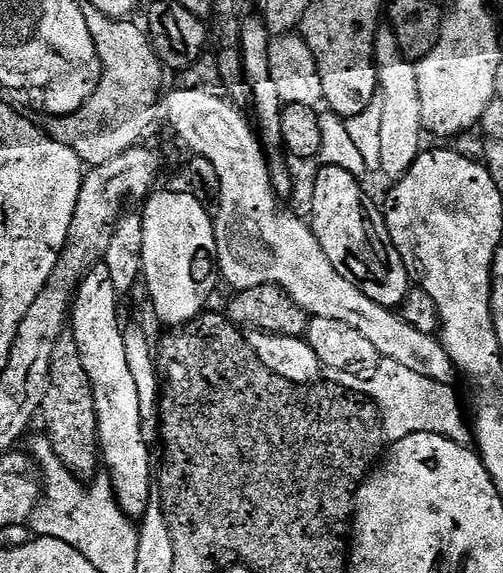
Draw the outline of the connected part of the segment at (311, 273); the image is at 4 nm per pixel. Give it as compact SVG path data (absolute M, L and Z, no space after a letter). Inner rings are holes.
M176 89L176 91L171 91L171 92L169 92L169 91L170 91L170 90L168 90L168 91L167 91L167 92L166 92L166 94L164 94L164 95L163 95L163 96L162 96L162 99L161 99L161 115L162 115L162 118L163 118L163 115L164 115L164 117L165 117L165 118L167 118L167 123L168 123L168 125L169 125L169 126L171 126L171 127L172 127L172 129L173 129L173 130L175 130L175 135L176 135L176 137L177 137L177 138L179 138L179 139L180 139L180 141L181 141L181 142L183 142L183 143L184 143L184 145L185 145L185 146L187 146L187 147L188 147L188 149L189 149L189 150L188 150L188 152L190 152L190 154L191 154L191 155L200 155L200 156L201 156L201 157L205 157L205 158L206 158L206 159L207 159L207 160L208 160L208 161L209 161L209 162L210 162L210 163L212 163L212 164L213 164L213 169L217 169L217 178L219 178L219 180L221 180L221 193L220 193L220 194L219 194L219 201L218 201L218 204L217 204L217 206L216 206L216 207L215 207L215 208L214 208L214 211L213 211L213 218L214 218L214 221L215 221L215 249L214 249L214 252L213 252L213 258L214 258L214 260L215 260L215 262L216 262L216 264L217 264L217 271L218 271L218 274L219 274L219 275L220 275L220 276L221 276L221 279L222 279L222 275L221 275L221 274L223 274L223 279L224 279L224 281L225 281L225 282L227 282L227 283L228 283L228 285L229 285L229 286L231 286L231 289L234 289L234 290L235 290L235 291L244 291L244 290L245 290L245 289L257 289L257 285L277 285L277 286L278 286L278 287L279 287L279 288L280 288L280 289L282 289L282 291L284 291L284 292L285 292L285 293L289 293L289 297L290 297L290 298L291 298L291 300L293 300L293 301L294 301L294 302L295 302L295 304L297 304L297 306L299 306L299 308L300 308L300 309L301 309L301 310L302 310L302 311L306 311L306 312L307 312L307 314L308 314L308 316L311 316L311 317L329 317L329 321L345 321L345 325L353 325L353 329L357 329L357 333L362 333L362 334L363 334L363 336L364 336L364 337L365 337L365 338L366 338L366 339L368 339L368 341L369 341L369 342L370 342L370 343L372 343L372 345L374 345L374 347L375 347L375 348L377 348L377 353L378 353L378 354L379 354L379 355L380 355L380 357L382 357L382 358L383 358L383 359L388 359L388 360L389 360L389 361L397 361L397 365L405 365L405 369L413 369L413 373L421 373L421 377L429 377L429 378L430 378L430 379L432 379L432 380L433 380L433 381L437 381L437 382L438 382L438 383L445 383L445 384L450 384L450 383L451 383L451 382L452 382L452 380L451 380L451 378L452 378L452 379L453 379L453 380L454 380L454 379L455 379L455 378L456 378L456 375L457 375L457 372L456 372L456 370L455 370L455 367L454 367L454 366L453 366L453 364L451 364L451 358L449 358L449 356L448 356L448 355L447 355L447 354L446 354L446 353L445 353L445 349L444 349L444 348L443 348L443 344L442 344L442 343L440 343L440 342L439 342L439 340L438 340L438 338L436 338L436 336L435 336L435 335L430 335L430 334L429 334L429 333L421 333L421 332L419 332L419 331L418 331L418 330L417 330L417 329L416 329L416 328L415 328L415 327L414 327L414 326L413 326L413 325L409 325L409 324L408 324L408 323L407 323L407 322L406 322L406 321L404 321L404 320L403 320L403 317L402 317L402 314L399 314L399 313L396 313L396 312L395 312L395 311L394 311L394 310L392 310L392 308L390 308L390 307L382 307L382 306L381 306L381 305L377 305L377 301L369 301L369 297L365 297L365 293L361 293L361 289L357 289L357 285L353 285L353 284L352 284L352 283L350 283L350 282L349 282L349 281L345 281L345 277L341 277L341 273L337 273L337 269L333 269L333 265L332 265L332 264L331 264L331 262L330 262L330 261L329 261L329 257L325 257L325 249L321 249L321 245L320 245L320 244L319 244L319 242L318 242L318 241L317 241L317 237L316 237L316 236L315 236L315 232L314 232L314 231L312 231L312 230L311 230L311 228L310 228L310 226L308 226L308 224L307 224L307 223L306 223L306 222L303 222L303 221L302 221L302 220L300 220L300 219L299 219L299 218L298 218L298 216L296 216L296 215L294 215L294 213L293 213L293 212L292 212L292 211L290 211L290 210L289 210L289 209L288 209L288 208L287 208L287 207L286 207L286 206L284 206L284 204L283 204L283 207L282 207L282 205L281 205L281 204L279 204L279 203L282 203L282 202L281 202L281 199L280 199L280 196L278 196L278 195L276 195L276 193L275 193L275 190L273 190L273 188L271 188L271 173L270 173L270 168L269 168L269 161L268 161L268 159L267 159L267 160L266 160L266 159L265 159L265 158L264 158L264 157L263 157L263 155L264 155L264 156L265 156L265 149L264 149L264 147L263 147L263 145L262 145L262 144L261 144L261 140L260 140L260 138L259 138L259 136L258 136L258 134L257 134L257 131L256 131L256 128L255 128L255 127L254 127L254 126L252 126L252 124L251 124L251 123L250 123L250 122L249 122L249 119L248 119L248 123L249 123L249 124L247 124L247 119L246 119L246 117L245 117L245 116L243 116L243 115L246 115L246 114L244 114L244 112L243 112L243 111L242 111L242 110L240 110L240 108L238 108L238 107L236 107L236 106L235 106L235 104L234 104L234 103L232 103L232 102L231 102L231 100L230 100L230 99L228 99L228 98L226 98L226 97L224 97L224 96L223 96L223 95L222 95L222 94L219 94L219 93L216 93L216 92L213 92L213 91L185 91L185 90L182 90L182 89Z

